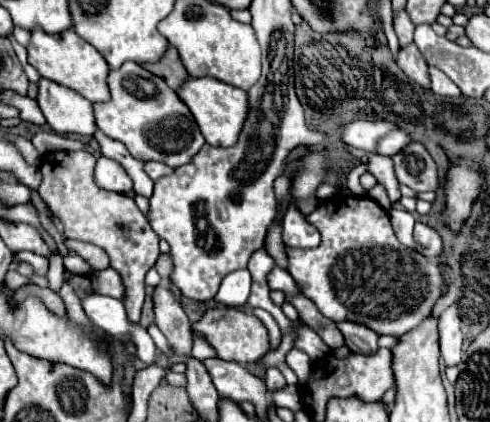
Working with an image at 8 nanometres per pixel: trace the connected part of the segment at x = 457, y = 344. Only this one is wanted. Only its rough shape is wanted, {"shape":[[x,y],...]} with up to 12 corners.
{"shape":[[457,306],[439,316],[439,346],[445,366],[461,362],[463,334]]}

